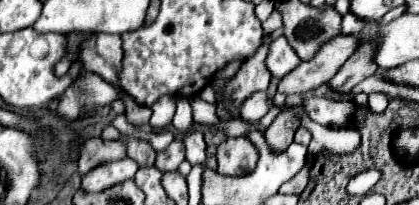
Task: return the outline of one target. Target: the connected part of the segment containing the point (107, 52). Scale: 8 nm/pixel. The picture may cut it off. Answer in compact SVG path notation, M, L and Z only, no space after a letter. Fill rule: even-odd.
M94 33L82 41L82 63L86 69L98 73L108 83L118 83L116 75L122 61L120 35Z

